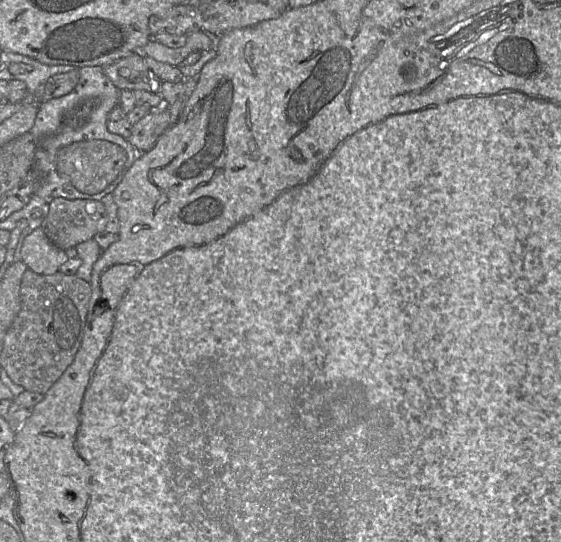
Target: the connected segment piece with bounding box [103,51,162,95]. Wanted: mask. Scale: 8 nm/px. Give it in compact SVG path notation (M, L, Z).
M141 51L103 67L106 76L120 90L144 90L160 95L162 81L145 65Z

